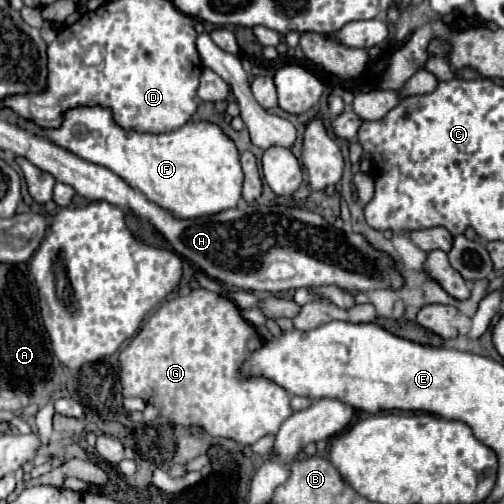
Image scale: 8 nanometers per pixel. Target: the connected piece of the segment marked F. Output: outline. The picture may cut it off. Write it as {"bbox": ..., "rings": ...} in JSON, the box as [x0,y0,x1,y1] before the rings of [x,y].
{"bbox":[40,107,244,219],"rings":[[[78,107],[70,109],[64,117],[64,125],[60,129],[40,129],[40,135],[46,135],[56,145],[72,151],[74,155],[82,157],[84,161],[102,165],[122,177],[132,189],[138,189],[146,199],[160,205],[162,209],[170,211],[176,219],[198,219],[202,215],[216,215],[218,211],[236,207],[242,199],[242,183],[244,171],[240,165],[240,151],[236,143],[216,125],[210,121],[188,121],[184,127],[170,131],[170,133],[138,133],[138,131],[124,131],[112,121],[112,113],[104,107]]]}

